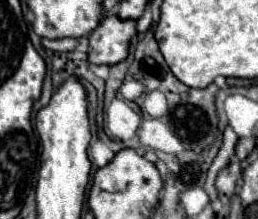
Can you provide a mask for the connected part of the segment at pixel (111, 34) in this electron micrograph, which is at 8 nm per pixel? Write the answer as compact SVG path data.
M106 16L100 26L88 36L88 60L92 64L114 66L128 56L130 40L136 34L134 20L120 20L118 16Z

